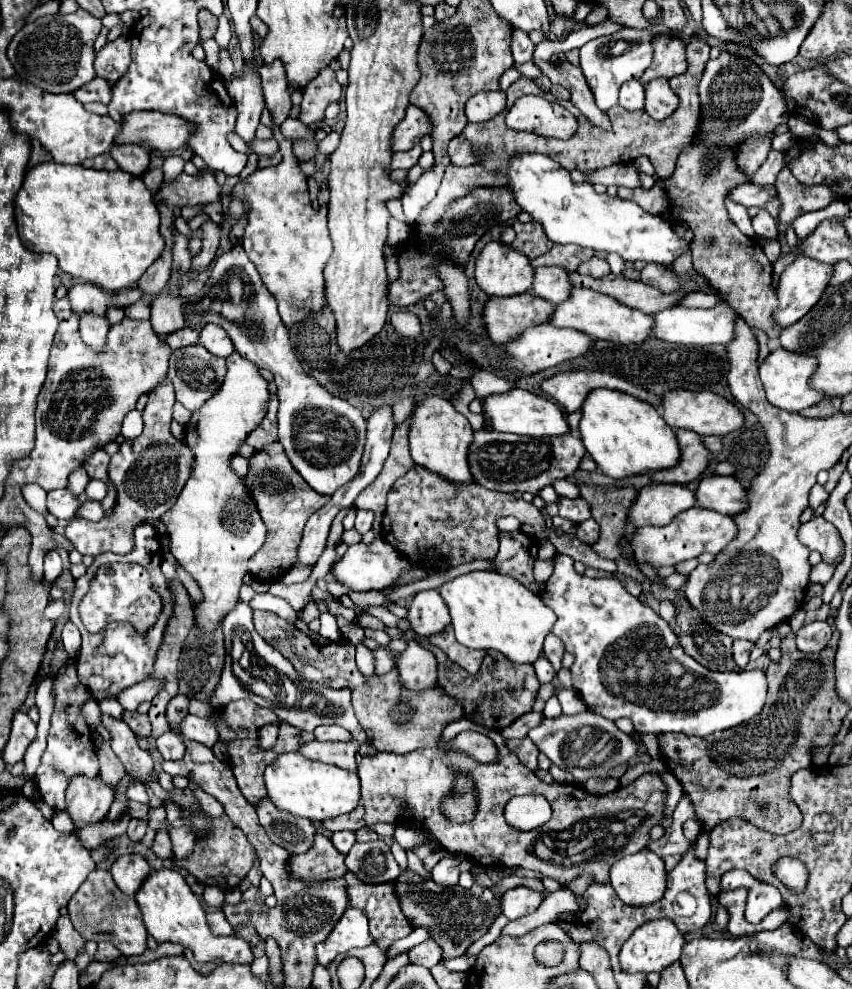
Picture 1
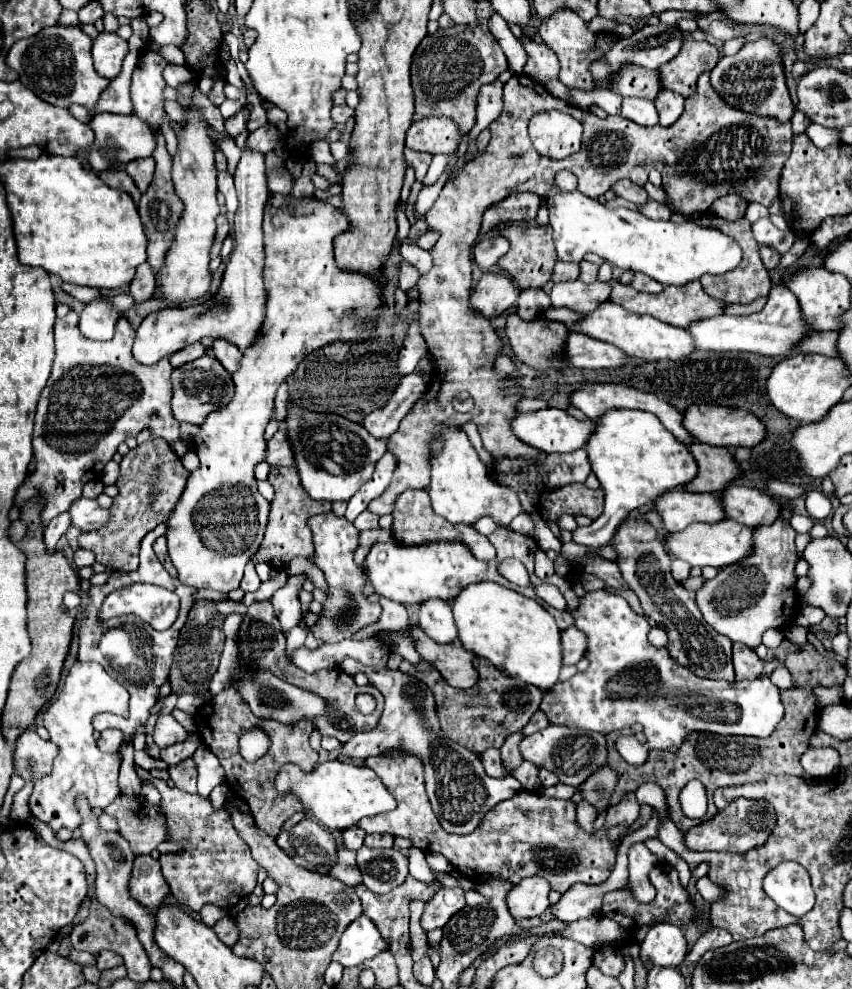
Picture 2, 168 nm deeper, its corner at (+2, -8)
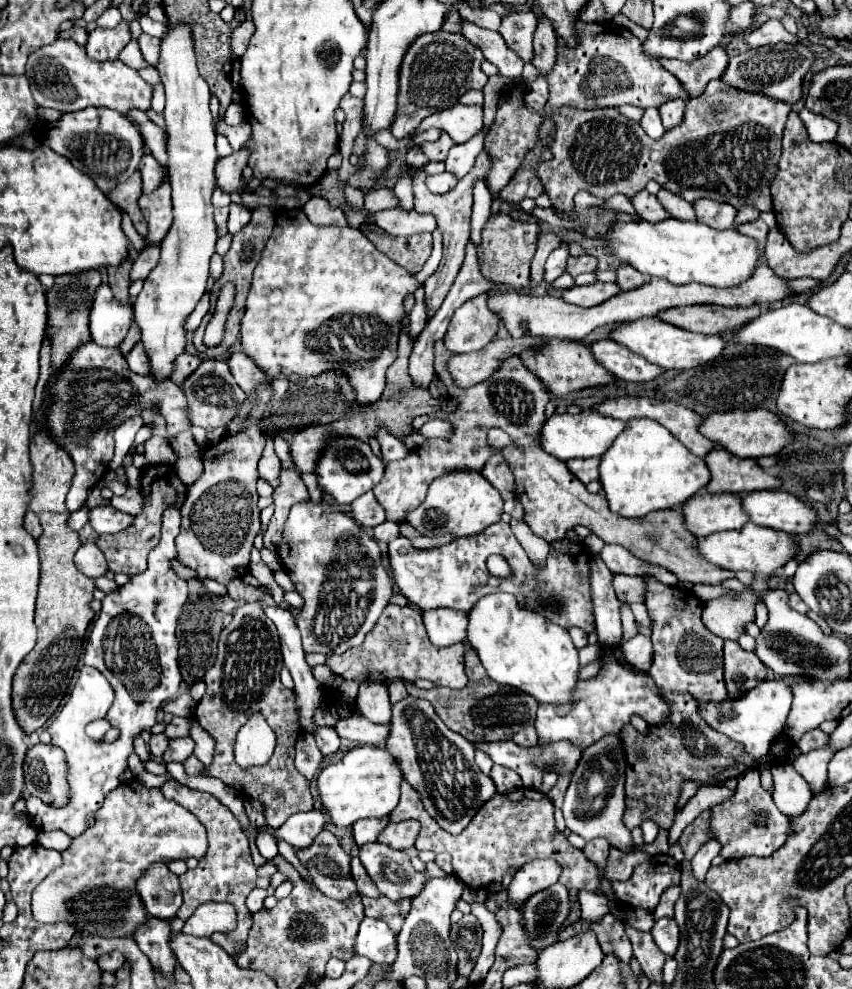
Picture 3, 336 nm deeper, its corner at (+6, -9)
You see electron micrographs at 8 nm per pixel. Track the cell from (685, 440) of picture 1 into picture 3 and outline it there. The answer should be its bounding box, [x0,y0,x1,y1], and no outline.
[707,448,781,494]

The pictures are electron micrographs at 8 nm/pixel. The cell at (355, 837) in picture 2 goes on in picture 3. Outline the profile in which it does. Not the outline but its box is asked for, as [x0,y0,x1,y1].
[353,816,389,846]

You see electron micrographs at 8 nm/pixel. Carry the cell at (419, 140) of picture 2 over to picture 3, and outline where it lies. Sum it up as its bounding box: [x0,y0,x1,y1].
[419,104,483,144]

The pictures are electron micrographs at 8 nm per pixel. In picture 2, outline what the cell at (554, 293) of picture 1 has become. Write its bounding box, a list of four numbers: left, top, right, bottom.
[551,281,611,315]

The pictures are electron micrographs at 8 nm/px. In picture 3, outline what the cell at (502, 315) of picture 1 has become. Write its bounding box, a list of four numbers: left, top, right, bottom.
[521,340,615,398]

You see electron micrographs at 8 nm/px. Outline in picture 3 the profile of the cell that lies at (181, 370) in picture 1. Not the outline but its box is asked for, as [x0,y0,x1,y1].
[181,360,245,432]

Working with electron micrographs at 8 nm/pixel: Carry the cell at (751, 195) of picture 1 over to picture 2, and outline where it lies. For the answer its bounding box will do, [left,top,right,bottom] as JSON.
[709,195,749,221]

